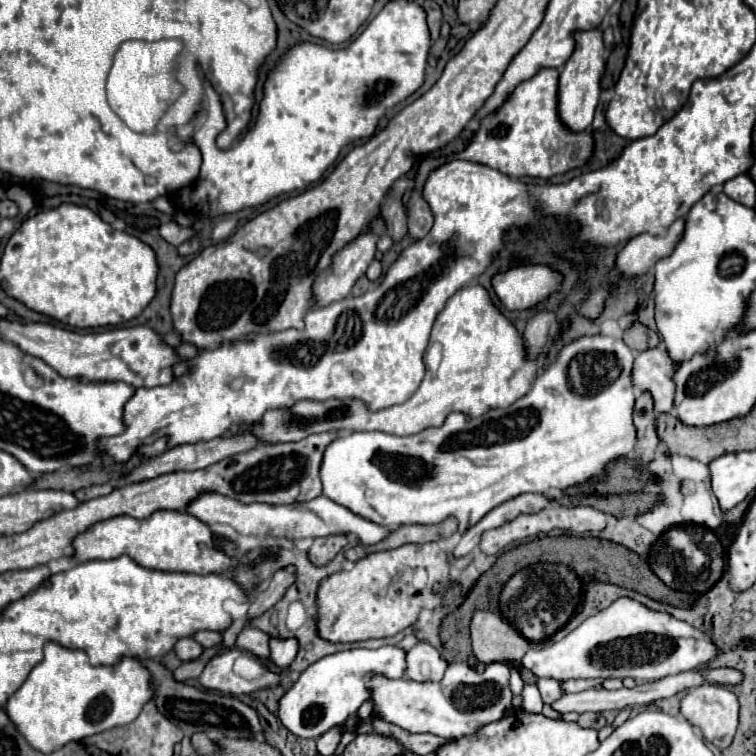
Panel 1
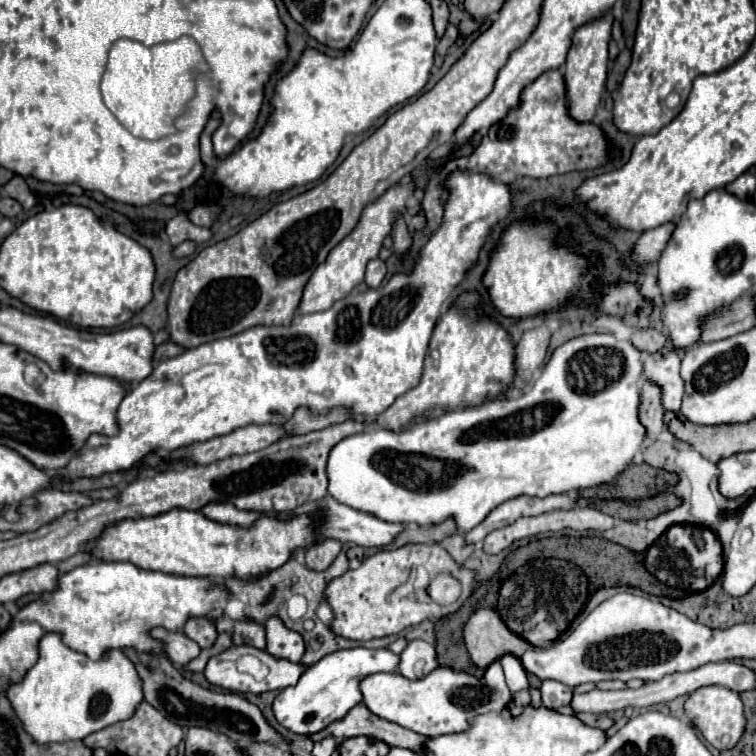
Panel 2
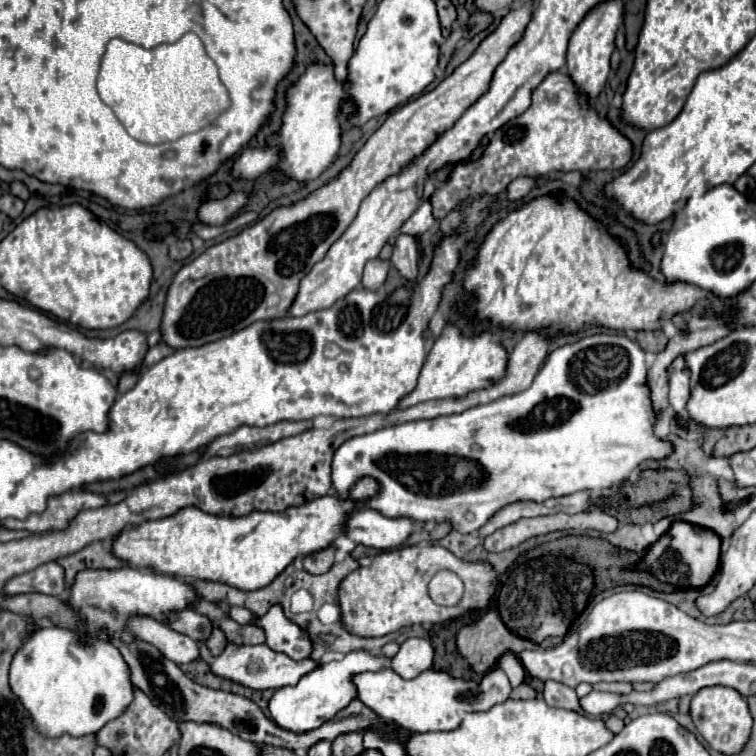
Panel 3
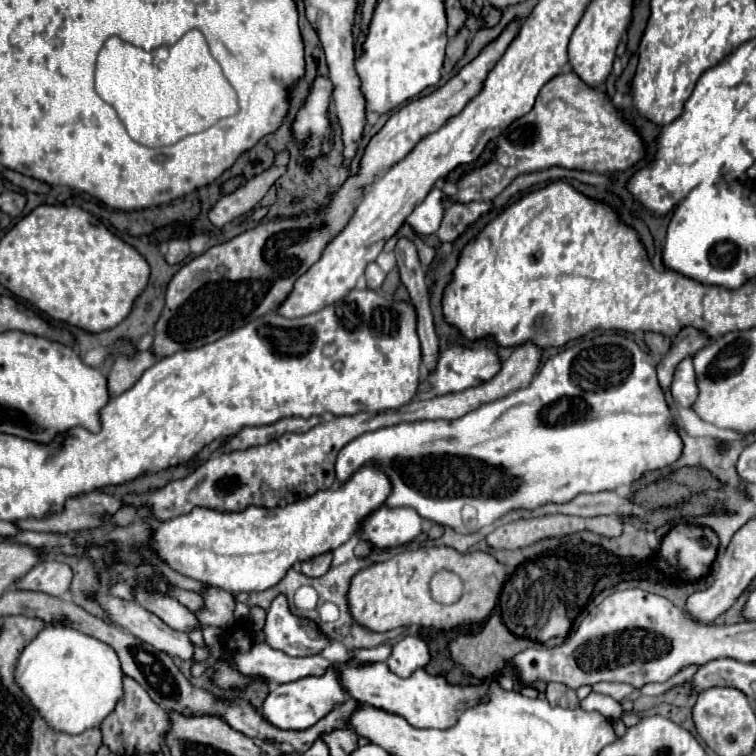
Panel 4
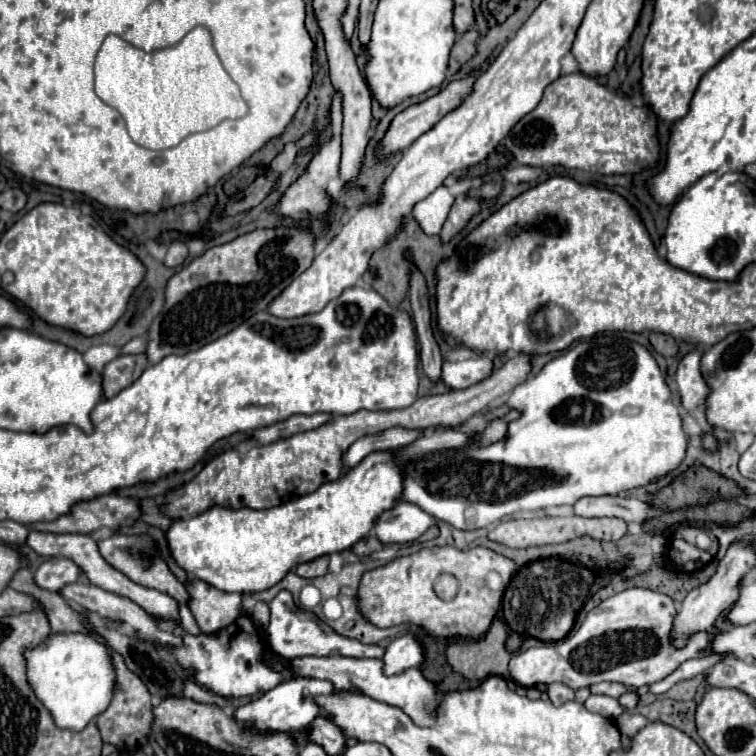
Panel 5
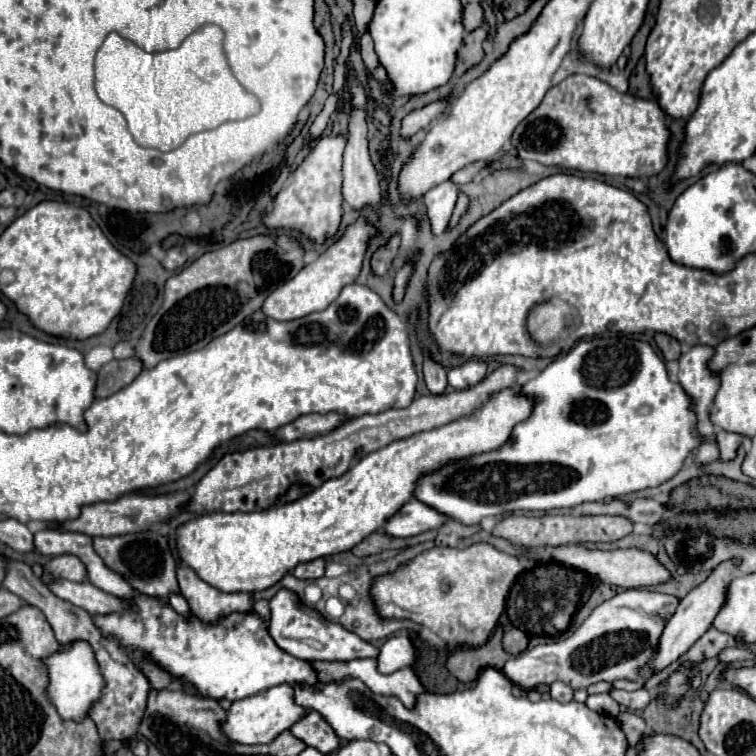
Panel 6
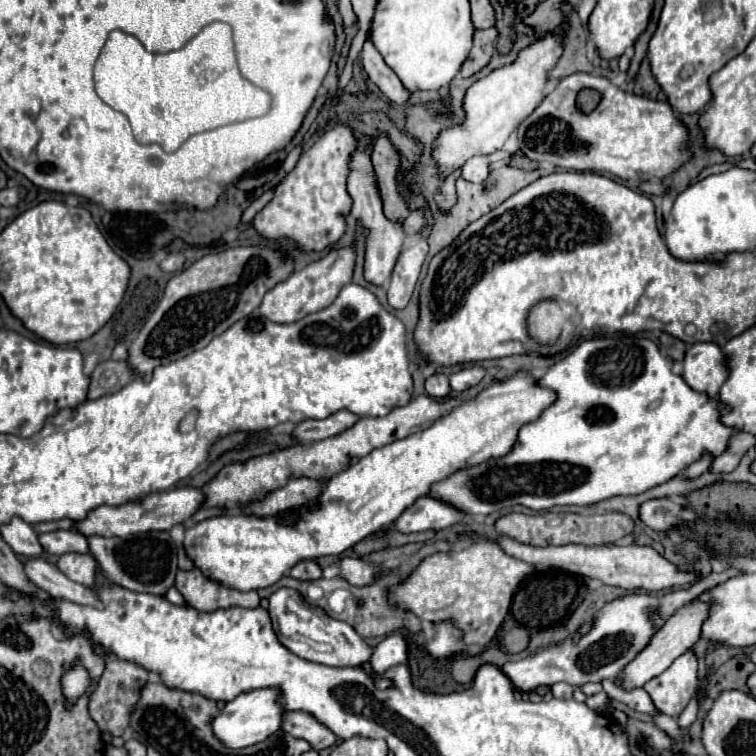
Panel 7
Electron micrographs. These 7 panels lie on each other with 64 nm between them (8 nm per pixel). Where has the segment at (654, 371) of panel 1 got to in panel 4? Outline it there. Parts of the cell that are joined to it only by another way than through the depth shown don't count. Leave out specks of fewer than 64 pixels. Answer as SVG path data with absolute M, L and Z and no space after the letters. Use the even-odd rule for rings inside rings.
M684 358L674 372L674 380L670 386L670 394L674 396L676 404L680 408L690 408L696 400L696 384L694 384L694 368L692 368L692 360Z

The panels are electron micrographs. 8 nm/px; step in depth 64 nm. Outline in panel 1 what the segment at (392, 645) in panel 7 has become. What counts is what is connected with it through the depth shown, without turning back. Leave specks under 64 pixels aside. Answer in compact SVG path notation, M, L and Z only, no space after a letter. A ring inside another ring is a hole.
M420 642L412 650L408 650L406 660L406 676L416 682L438 682L448 668L448 662L442 658L442 654L426 642Z

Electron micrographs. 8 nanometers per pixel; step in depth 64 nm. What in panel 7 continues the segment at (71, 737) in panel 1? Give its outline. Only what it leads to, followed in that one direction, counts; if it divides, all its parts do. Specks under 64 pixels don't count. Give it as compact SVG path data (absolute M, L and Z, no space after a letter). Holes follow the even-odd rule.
M80 658L74 660L74 664L62 674L60 678L60 686L62 686L62 696L64 696L64 706L70 710L92 686L92 678L88 674L88 670L82 666Z

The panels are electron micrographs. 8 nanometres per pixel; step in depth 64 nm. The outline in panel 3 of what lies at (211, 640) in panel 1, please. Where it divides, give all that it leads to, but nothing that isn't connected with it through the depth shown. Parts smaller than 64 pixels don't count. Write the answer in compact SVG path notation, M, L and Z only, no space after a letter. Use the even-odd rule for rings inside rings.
M194 610L180 612L180 616L176 616L176 620L172 620L170 626L176 632L186 634L186 636L190 636L196 642L206 642L210 632L212 632L212 622L206 616L194 612Z

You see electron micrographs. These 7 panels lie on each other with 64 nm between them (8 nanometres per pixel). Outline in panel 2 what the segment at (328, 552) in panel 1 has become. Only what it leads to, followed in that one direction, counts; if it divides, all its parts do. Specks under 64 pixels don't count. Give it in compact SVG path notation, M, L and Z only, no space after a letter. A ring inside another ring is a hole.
M322 538L306 550L306 564L312 570L324 570L334 562L340 550L342 550L342 542L332 538Z

